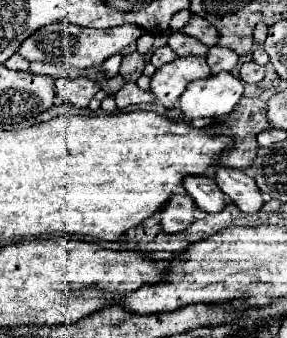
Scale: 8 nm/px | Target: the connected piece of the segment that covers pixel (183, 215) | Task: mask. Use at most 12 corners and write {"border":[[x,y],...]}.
{"border":[[175,196],[159,212],[167,234],[185,232],[195,220],[191,196]]}

